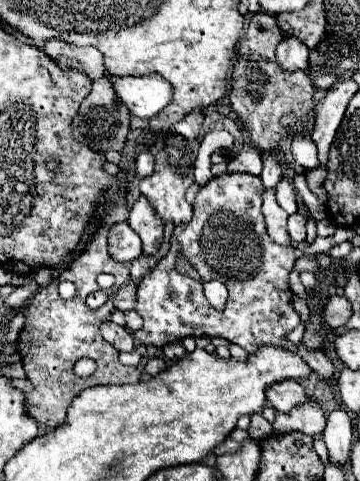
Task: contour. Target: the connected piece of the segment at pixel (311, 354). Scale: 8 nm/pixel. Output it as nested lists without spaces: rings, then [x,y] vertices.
[[[296,343],[294,349],[308,361],[308,365],[310,365],[318,375],[322,375],[322,377],[332,377],[332,373],[336,371],[336,367],[328,361],[328,357],[324,355],[322,350],[307,350],[302,343]]]

